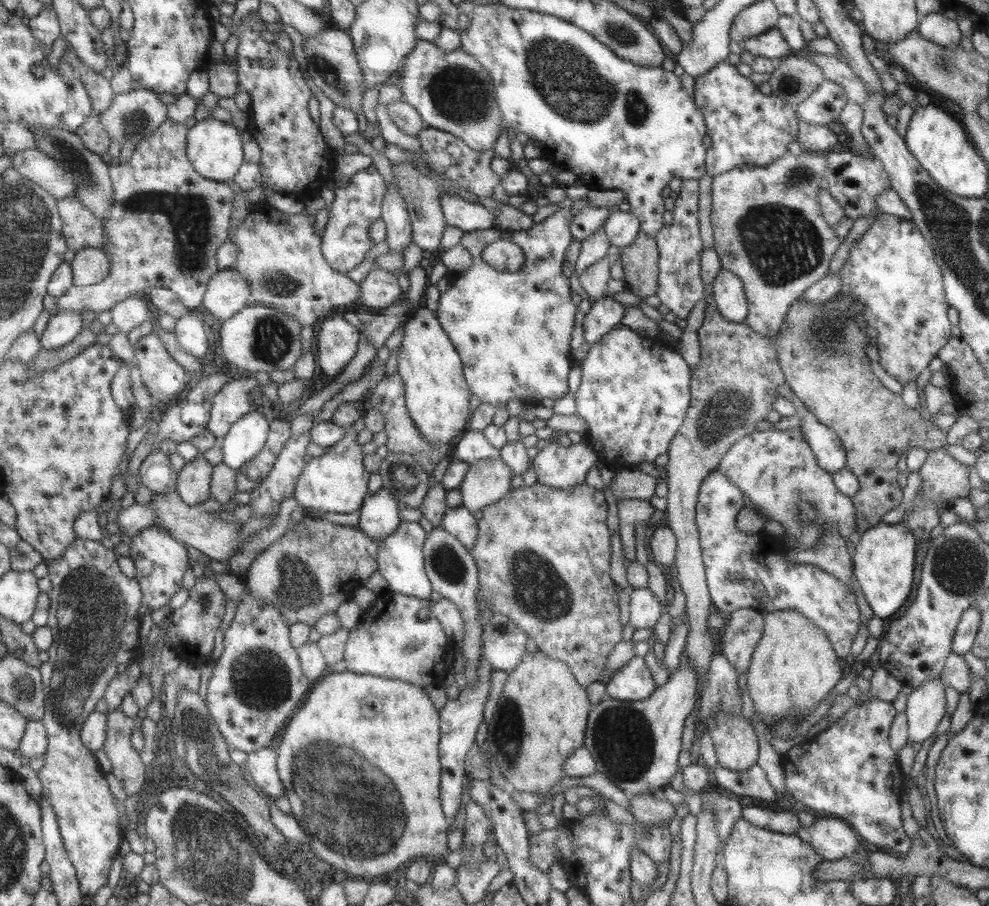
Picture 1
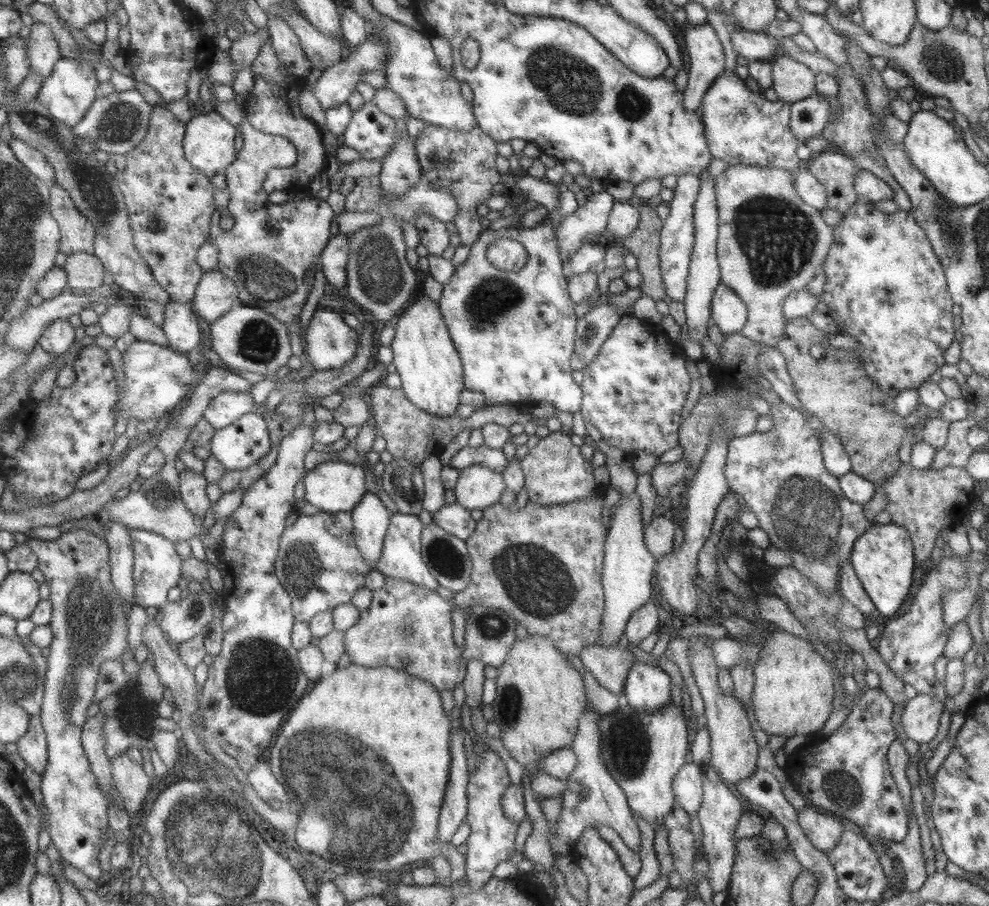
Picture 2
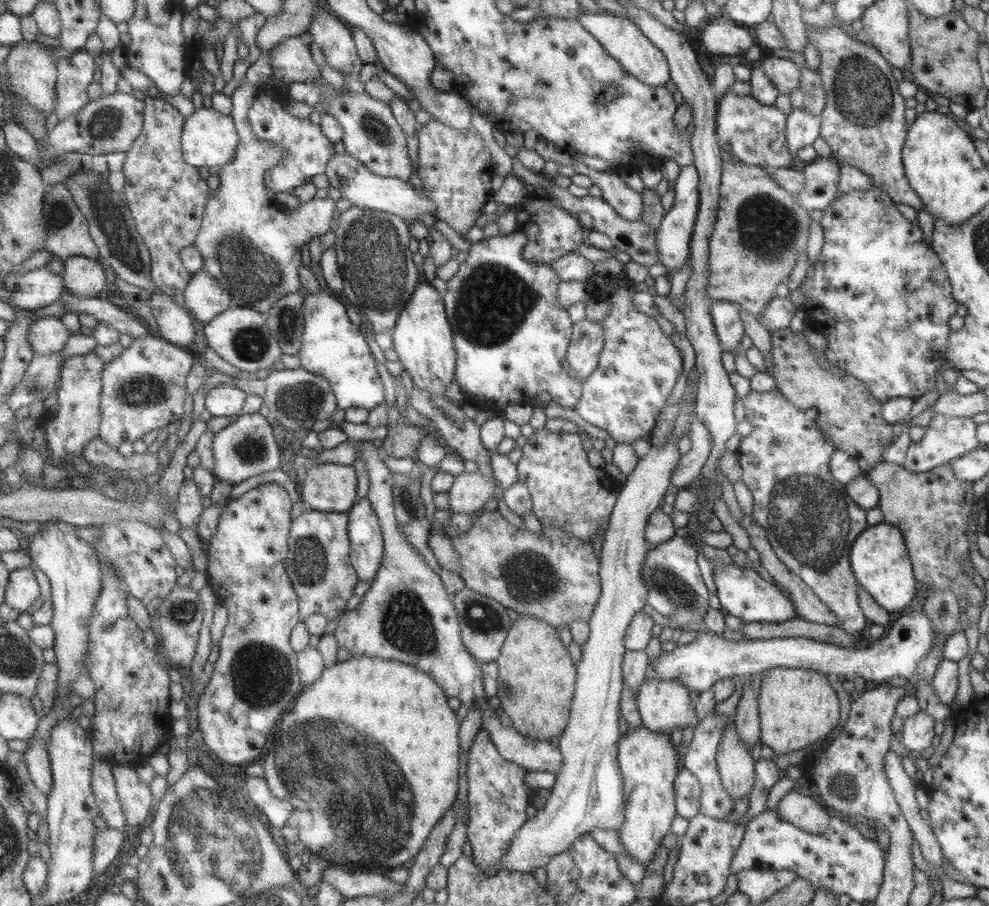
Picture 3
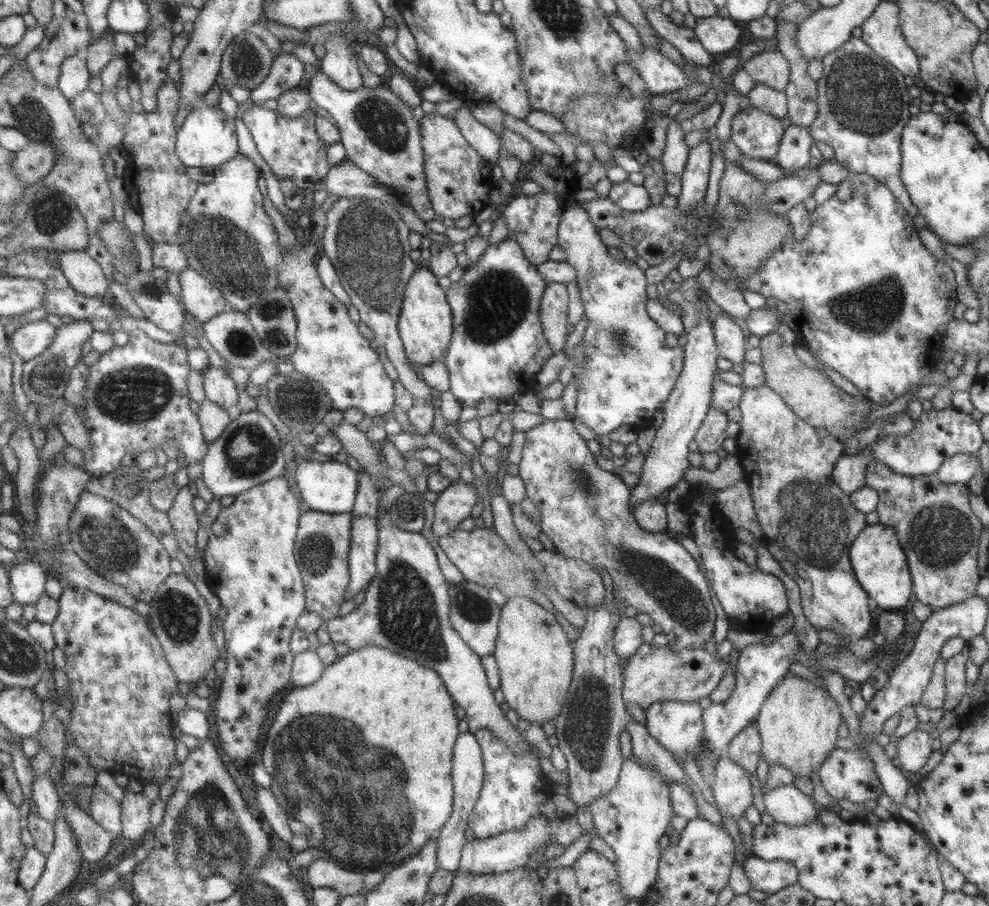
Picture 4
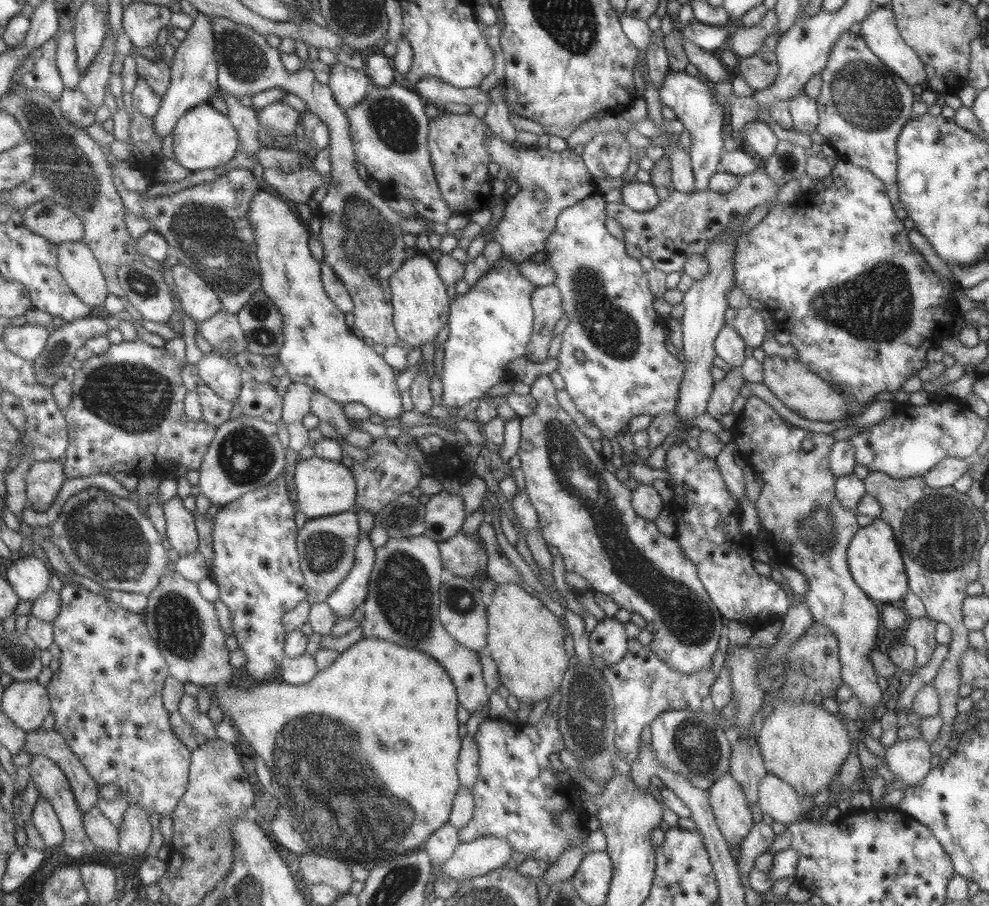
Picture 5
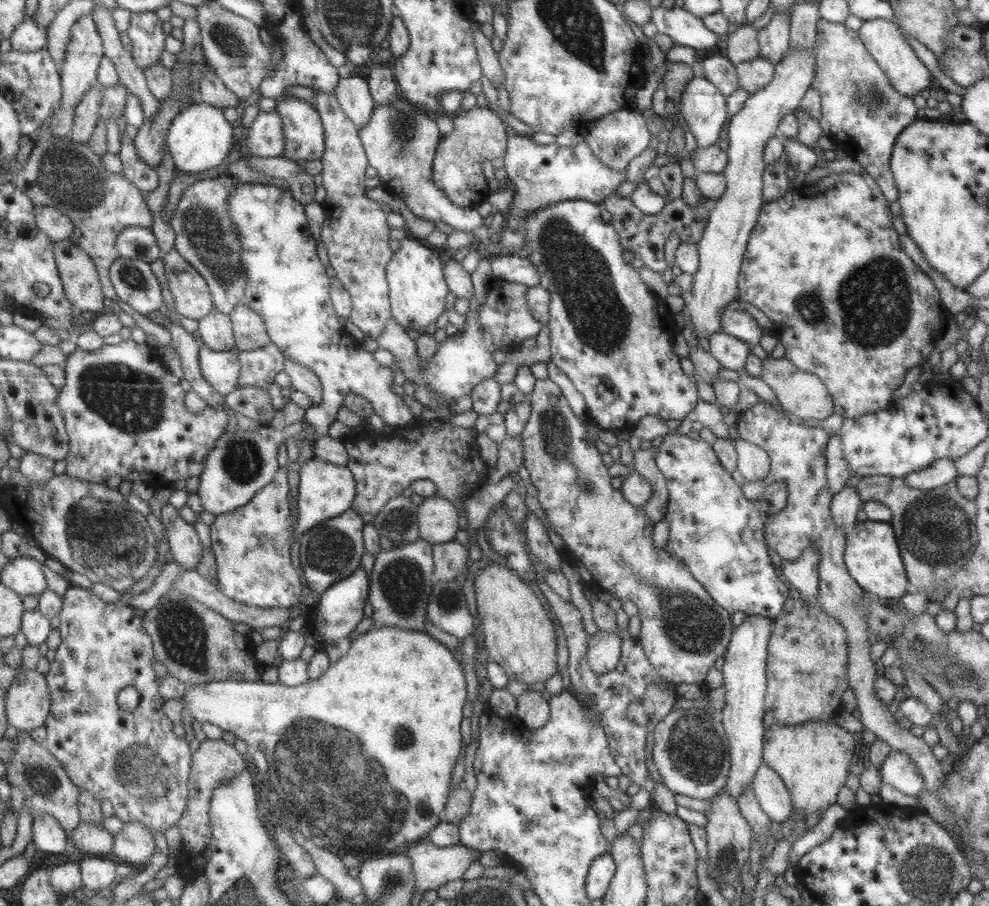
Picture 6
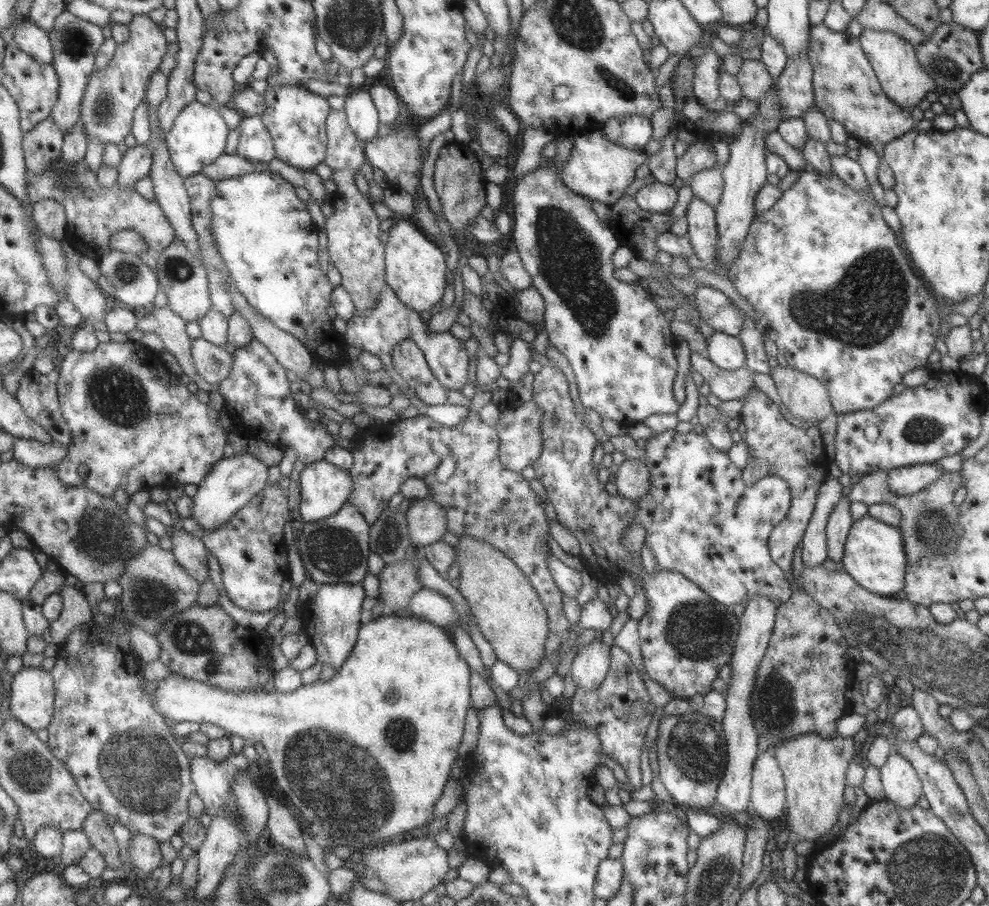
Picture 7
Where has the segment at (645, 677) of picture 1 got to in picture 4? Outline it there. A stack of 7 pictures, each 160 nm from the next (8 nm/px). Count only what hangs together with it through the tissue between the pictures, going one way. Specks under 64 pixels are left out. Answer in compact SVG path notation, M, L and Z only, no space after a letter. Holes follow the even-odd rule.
M657 700L645 712L646 732L671 756L684 760L686 754L691 754L698 762L698 756L705 752L703 745L702 709L696 702L679 702L679 700Z

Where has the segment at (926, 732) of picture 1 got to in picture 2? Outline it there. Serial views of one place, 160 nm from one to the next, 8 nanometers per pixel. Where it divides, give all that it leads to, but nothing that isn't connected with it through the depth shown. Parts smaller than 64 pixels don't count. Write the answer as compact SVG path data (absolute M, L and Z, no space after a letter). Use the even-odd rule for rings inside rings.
M916 694L910 698L901 714L901 727L908 742L929 743L937 733L943 710L942 702L929 694Z

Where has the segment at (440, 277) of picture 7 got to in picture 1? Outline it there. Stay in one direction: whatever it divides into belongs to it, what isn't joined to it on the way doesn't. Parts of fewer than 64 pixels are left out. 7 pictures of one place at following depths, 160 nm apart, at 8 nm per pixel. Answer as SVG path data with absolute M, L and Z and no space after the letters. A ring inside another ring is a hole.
M425 306L415 310L409 318L404 320L403 336L397 352L397 369L398 375L404 384L404 405L406 406L409 418L417 427L420 435L429 443L441 446L448 442L455 441L457 437L467 430L468 420L470 419L469 396L462 373L461 359L453 343L441 329L435 313Z

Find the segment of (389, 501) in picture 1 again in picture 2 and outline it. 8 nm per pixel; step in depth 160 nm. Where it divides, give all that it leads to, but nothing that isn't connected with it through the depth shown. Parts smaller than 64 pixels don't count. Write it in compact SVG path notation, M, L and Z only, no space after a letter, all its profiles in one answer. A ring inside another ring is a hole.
M366 491L351 511L355 546L372 568L381 554L391 515L379 497L369 491Z

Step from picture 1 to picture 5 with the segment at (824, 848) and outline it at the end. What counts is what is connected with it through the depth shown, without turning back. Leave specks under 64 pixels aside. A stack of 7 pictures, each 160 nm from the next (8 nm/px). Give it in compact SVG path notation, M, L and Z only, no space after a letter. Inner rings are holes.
M769 772L759 781L757 804L763 815L774 822L788 825L804 815L800 806L801 797L784 780Z

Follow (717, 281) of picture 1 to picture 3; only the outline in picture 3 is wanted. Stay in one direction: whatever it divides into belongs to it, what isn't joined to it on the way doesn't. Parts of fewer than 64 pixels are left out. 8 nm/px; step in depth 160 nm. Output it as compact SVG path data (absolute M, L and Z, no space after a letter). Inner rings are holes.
M726 300L711 301L709 307L709 316L719 342L734 355L742 351L738 344L745 334L737 309L734 303Z

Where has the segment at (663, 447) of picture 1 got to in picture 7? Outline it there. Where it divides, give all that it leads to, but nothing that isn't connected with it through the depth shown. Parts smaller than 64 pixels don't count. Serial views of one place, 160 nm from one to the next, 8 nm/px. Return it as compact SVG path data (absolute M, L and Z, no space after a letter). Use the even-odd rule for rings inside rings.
M571 137L563 138L557 141L557 150L555 157L553 157L553 163L540 163L537 168L534 168L527 175L522 175L515 181L513 186L513 193L511 194L511 200L514 205L513 212L513 242L517 249L517 254L520 257L523 269L525 269L532 278L531 287L535 288L537 292L542 296L544 302L543 309L543 331L548 336L549 346L553 346L557 352L561 352L569 363L569 368L573 372L575 382L578 388L578 397L581 406L584 408L591 408L597 412L600 418L604 420L615 420L615 422L629 425L629 422L642 422L647 416L652 414L676 414L680 404L673 397L671 393L671 386L673 384L673 378L675 378L675 370L677 363L675 362L675 356L672 353L673 345L677 340L670 332L670 323L663 318L663 314L659 312L659 308L655 307L651 292L645 290L637 284L626 283L620 281L615 275L613 264L611 264L611 256L615 250L620 246L617 237L613 230L610 230L608 226L603 226L601 221L593 212L591 208L591 202L580 195L569 191L559 179L556 174L556 164L564 161L569 154L572 147Z

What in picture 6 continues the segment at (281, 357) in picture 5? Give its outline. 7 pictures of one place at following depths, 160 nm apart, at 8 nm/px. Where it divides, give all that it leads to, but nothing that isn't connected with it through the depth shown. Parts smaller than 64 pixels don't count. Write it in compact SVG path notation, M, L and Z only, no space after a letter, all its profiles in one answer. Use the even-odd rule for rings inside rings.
M241 183L233 187L228 197L228 214L241 244L241 268L246 274L246 287L243 301L263 320L265 330L273 343L291 362L304 366L320 382L323 402L305 409L304 418L316 430L316 435L327 435L329 424L335 421L339 406L344 404L347 393L356 394L371 403L373 412L385 425L407 426L415 416L401 401L401 397L391 390L393 373L388 366L379 364L373 355L362 349L344 326L339 324L328 293L330 277L325 274L325 263L320 245L314 240L305 219L305 205L295 201L293 196L275 186L258 183Z

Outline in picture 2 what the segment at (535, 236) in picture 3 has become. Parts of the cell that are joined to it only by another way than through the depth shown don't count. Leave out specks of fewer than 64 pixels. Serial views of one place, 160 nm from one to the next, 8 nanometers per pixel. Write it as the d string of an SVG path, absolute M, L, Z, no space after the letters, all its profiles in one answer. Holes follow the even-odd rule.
M597 192L588 197L583 206L555 223L557 252L564 261L583 244L585 235L597 235L606 229L606 220L614 199L607 192ZM495 240L487 250L485 259L495 268L506 272L517 272L523 269L529 257L524 247L513 240Z

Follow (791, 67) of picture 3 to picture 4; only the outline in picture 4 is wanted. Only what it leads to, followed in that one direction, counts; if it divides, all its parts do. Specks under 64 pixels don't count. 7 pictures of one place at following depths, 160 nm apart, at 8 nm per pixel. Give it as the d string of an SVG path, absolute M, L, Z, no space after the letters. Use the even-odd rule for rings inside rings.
M762 51L746 61L741 61L742 68L755 83L765 84L776 91L783 91L787 86L790 66L779 51Z

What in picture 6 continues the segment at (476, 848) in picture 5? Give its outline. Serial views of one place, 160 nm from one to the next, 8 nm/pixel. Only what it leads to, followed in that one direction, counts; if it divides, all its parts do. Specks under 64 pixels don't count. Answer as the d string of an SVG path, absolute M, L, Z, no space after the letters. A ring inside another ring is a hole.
M428 840L410 844L404 852L409 856L416 890L436 890L451 880L459 880L479 856L477 850L461 843L439 847Z

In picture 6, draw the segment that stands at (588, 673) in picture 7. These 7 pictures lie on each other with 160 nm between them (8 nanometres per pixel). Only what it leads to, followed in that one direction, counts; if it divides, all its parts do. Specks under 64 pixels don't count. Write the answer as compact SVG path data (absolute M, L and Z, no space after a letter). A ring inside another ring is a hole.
M596 631L587 637L586 661L594 674L615 669L620 660L620 636L613 631Z

